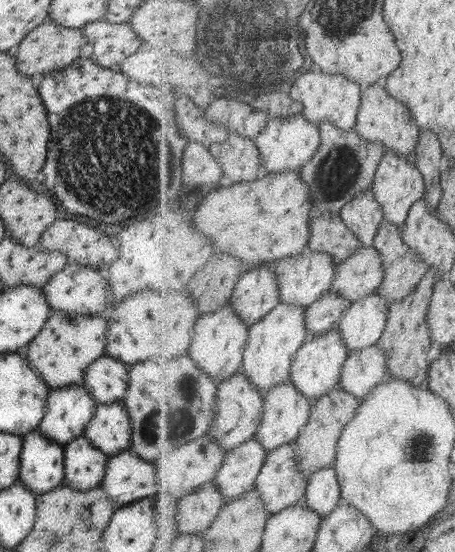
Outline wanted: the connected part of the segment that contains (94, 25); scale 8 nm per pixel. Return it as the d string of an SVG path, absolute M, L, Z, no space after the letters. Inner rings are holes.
M98 20L86 23L82 31L84 37L86 37L86 42L93 45L89 59L101 67L112 68L116 64L114 66L114 70L116 70L118 64L120 64L120 60L124 60L130 54L130 26L128 24L116 23L110 25L105 20ZM112 44L114 44L114 50L116 50L116 46L120 48L120 56L116 58L116 62L108 64L108 46L112 46Z

